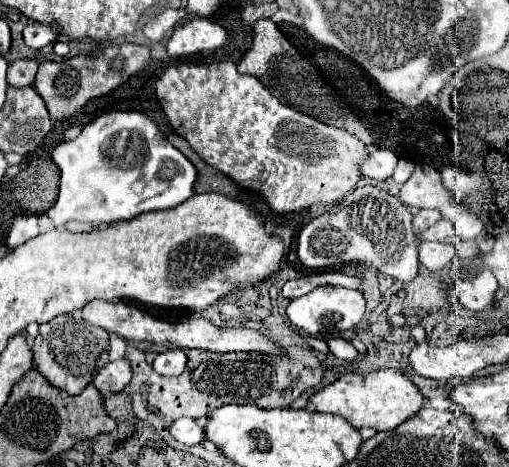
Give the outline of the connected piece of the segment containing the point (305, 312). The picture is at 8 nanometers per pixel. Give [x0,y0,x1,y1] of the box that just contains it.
[287,286,365,336]

